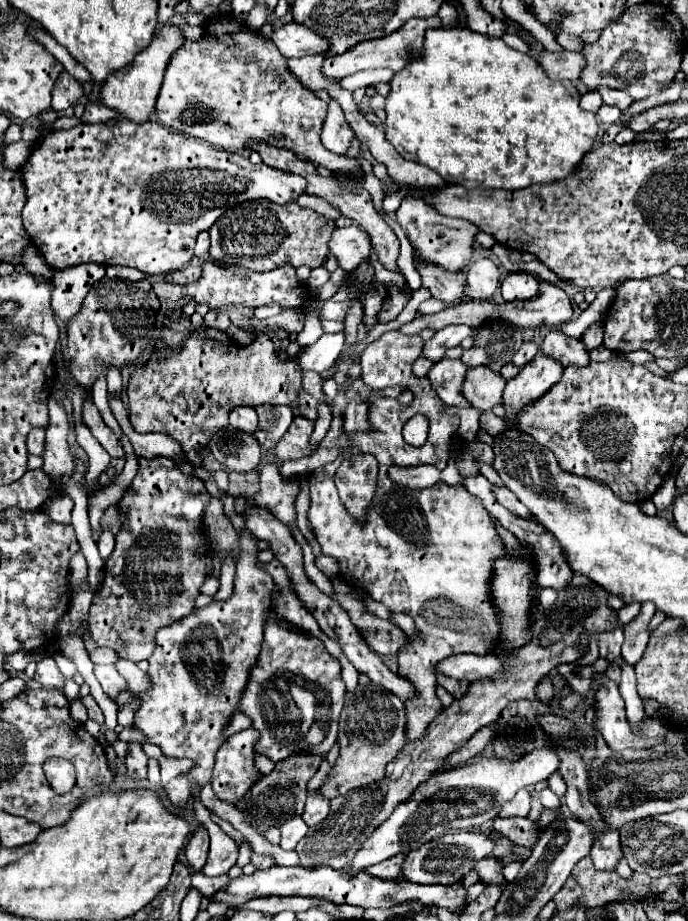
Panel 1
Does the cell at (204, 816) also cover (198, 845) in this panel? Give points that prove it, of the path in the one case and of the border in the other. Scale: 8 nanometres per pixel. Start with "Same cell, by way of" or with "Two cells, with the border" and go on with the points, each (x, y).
Two cells, with the border (201, 826), (204, 826), (208, 830), (210, 838), (209, 855), (206, 864), (204, 865), (204, 867), (202, 867), (201, 871)

